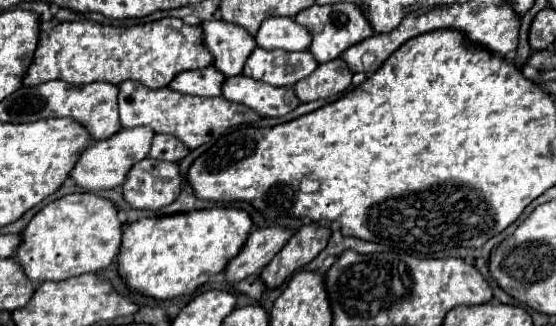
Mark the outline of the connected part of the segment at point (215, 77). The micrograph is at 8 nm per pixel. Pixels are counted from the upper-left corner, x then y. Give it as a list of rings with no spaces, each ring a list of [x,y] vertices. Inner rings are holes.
[[[207,66],[203,70],[187,70],[181,72],[171,84],[169,88],[183,92],[183,94],[191,94],[191,96],[219,96],[219,90],[223,86],[223,78],[225,74],[221,74],[219,70],[213,70],[213,66]]]

